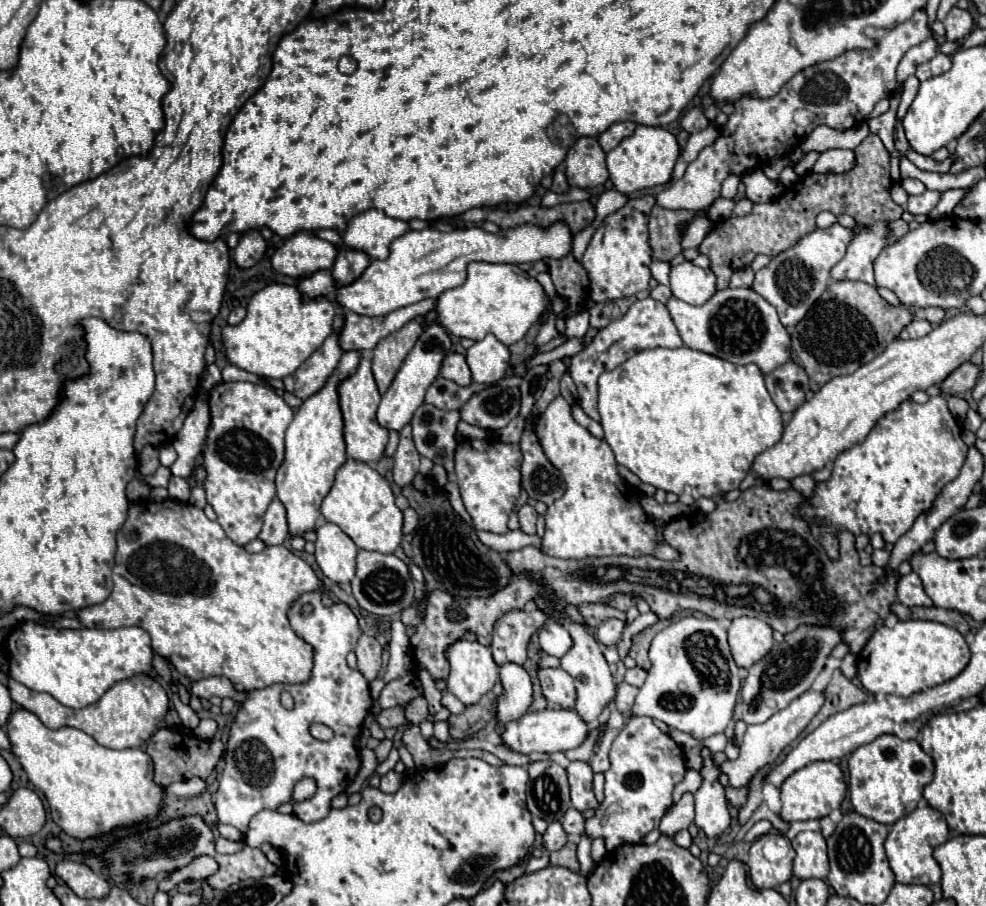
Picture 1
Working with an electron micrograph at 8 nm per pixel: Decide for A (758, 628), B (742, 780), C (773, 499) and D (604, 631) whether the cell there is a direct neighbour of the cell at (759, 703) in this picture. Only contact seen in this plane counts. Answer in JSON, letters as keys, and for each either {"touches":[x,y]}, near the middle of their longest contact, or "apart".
{"A":{"touches":[761,659]},"B":{"touches":[778,710]},"C":{"touches":[817,626]},"D":"apart"}

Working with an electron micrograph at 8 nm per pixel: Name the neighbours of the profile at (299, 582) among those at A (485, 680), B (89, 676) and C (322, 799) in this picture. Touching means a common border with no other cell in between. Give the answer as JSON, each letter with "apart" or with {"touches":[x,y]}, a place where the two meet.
{"A":"apart","B":{"touches":[127,626]},"C":{"touches":[297,634]}}

